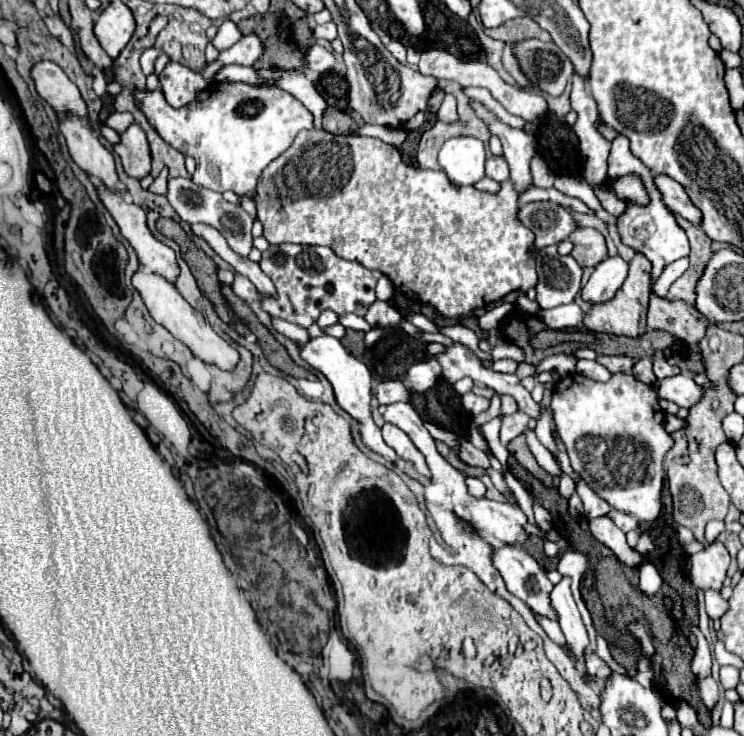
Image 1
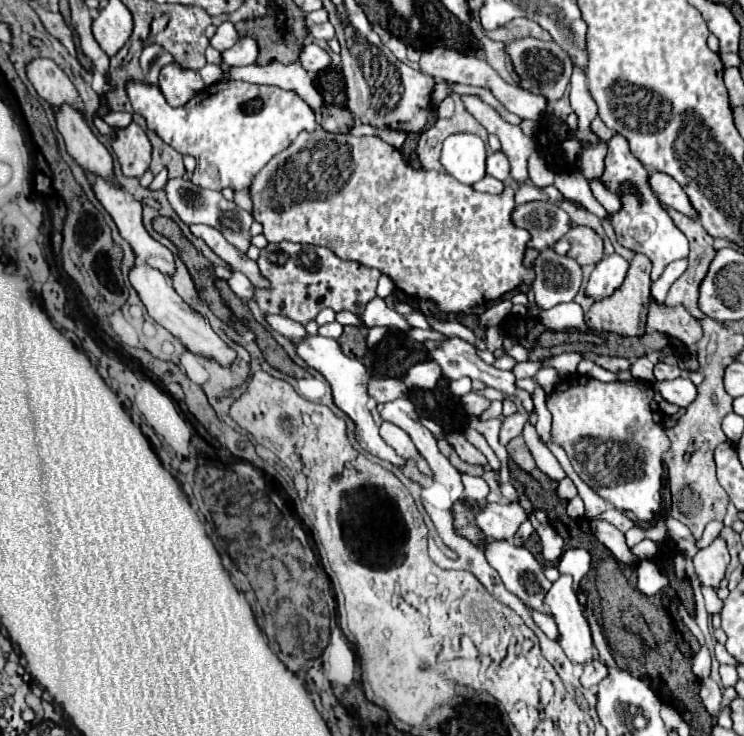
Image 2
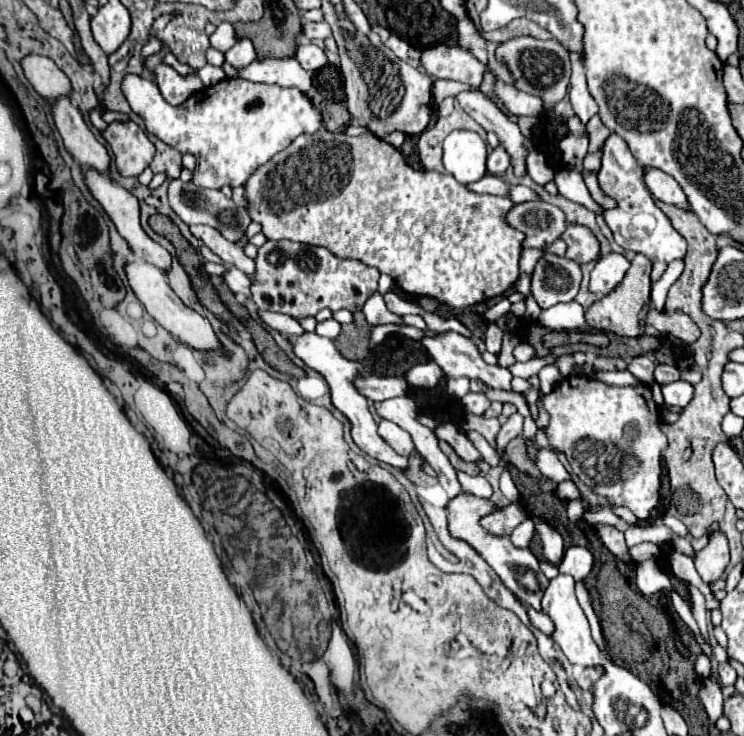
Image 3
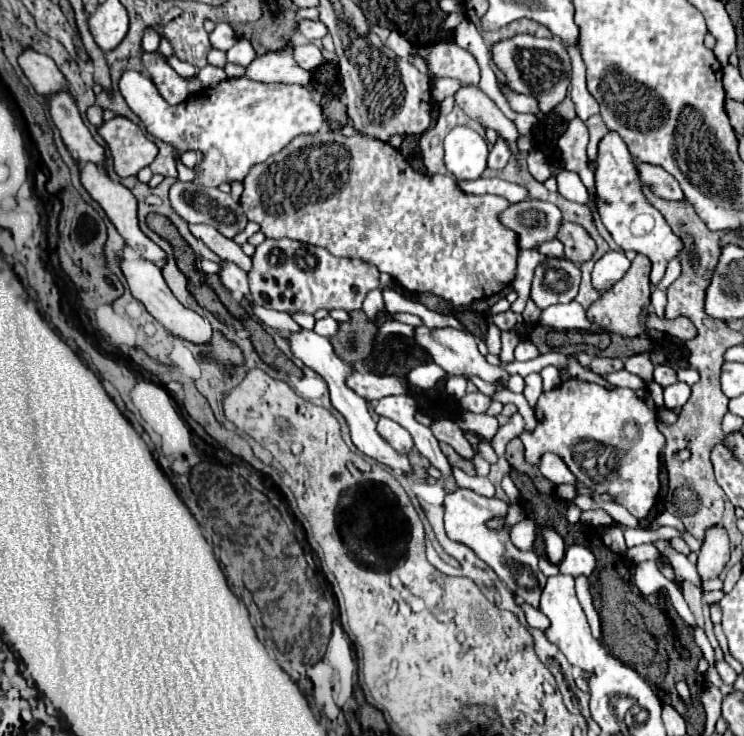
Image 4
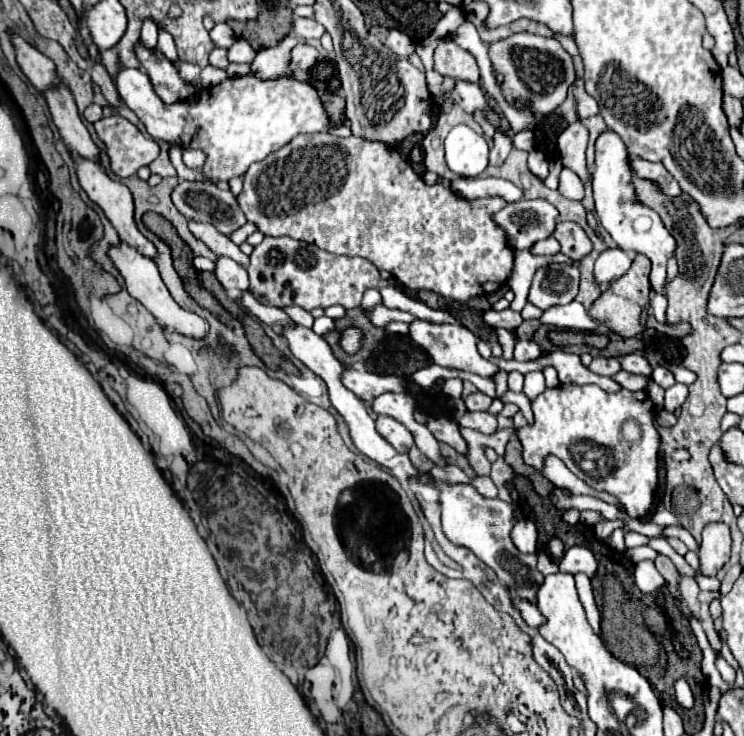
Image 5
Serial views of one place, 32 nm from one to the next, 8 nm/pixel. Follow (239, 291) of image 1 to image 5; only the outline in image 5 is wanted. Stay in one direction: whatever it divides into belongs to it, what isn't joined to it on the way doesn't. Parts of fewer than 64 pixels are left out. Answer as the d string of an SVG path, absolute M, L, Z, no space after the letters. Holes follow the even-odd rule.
M218 256L214 266L214 276L226 290L248 290L246 268L242 268L228 256Z

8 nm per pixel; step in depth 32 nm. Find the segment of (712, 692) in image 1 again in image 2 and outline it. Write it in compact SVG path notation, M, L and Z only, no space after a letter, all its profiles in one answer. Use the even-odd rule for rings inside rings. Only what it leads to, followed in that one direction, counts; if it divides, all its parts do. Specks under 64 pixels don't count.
M712 678L702 680L700 698L702 698L702 702L704 702L704 706L706 706L706 710L712 718L720 716L720 712L722 712L722 692L720 692L720 686Z

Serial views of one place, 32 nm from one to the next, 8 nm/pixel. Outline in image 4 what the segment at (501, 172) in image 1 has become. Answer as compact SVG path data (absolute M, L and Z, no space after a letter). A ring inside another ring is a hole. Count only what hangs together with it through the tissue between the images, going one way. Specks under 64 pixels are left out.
M498 138L496 144L492 146L490 150L490 156L488 156L488 168L494 168L494 170L500 170L506 166L510 158L510 148L508 148L508 142L504 138Z

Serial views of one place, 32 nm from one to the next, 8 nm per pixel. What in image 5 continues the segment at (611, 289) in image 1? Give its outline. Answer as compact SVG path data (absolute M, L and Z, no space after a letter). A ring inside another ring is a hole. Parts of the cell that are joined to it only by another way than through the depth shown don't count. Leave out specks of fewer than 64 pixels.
M606 248L594 264L594 274L598 284L602 288L608 286L616 278L620 278L630 268L630 264L632 264L632 258L622 248Z

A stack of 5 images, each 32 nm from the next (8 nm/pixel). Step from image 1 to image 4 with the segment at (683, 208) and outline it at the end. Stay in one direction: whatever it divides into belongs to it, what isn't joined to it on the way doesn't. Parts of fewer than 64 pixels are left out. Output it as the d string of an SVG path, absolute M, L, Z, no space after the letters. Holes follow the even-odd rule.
M636 162L636 168L640 174L640 180L646 182L652 188L652 192L656 192L658 196L664 196L666 200L682 200L684 194L680 190L680 184L662 166L648 164L648 162Z

